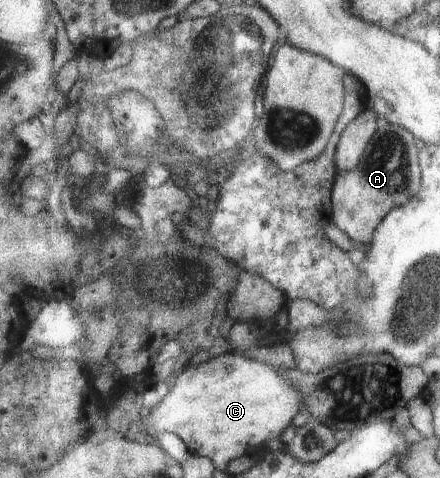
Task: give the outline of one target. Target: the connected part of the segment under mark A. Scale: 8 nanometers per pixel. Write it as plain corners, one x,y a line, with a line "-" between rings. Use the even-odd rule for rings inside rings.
380,118
379,132
373,136
367,148
367,154
361,160
361,166
353,172
344,171
337,175
332,196
334,222
355,242
371,245
377,227
392,214
392,211
409,202
419,192
421,166
419,166
417,140
409,129
-
403,164
405,164
405,170
403,170

